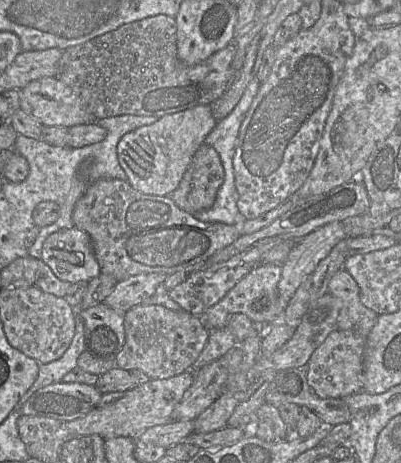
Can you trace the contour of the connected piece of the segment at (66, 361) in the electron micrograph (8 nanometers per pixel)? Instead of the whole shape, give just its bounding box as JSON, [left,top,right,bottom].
[18,310,85,404]

